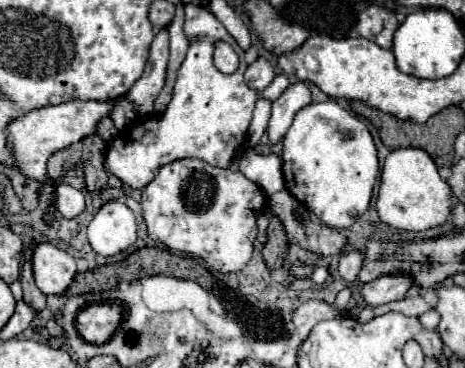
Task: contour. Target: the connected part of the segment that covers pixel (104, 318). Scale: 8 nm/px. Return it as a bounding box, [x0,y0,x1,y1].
[75,303,123,343]

